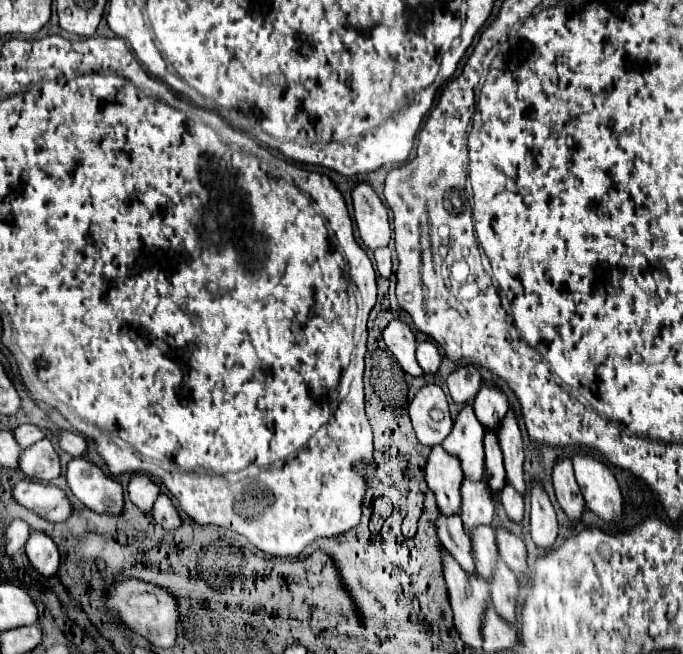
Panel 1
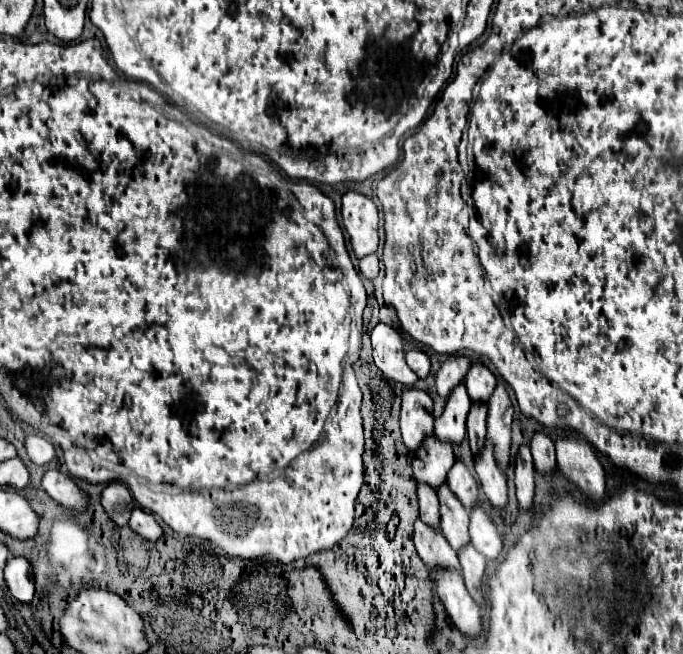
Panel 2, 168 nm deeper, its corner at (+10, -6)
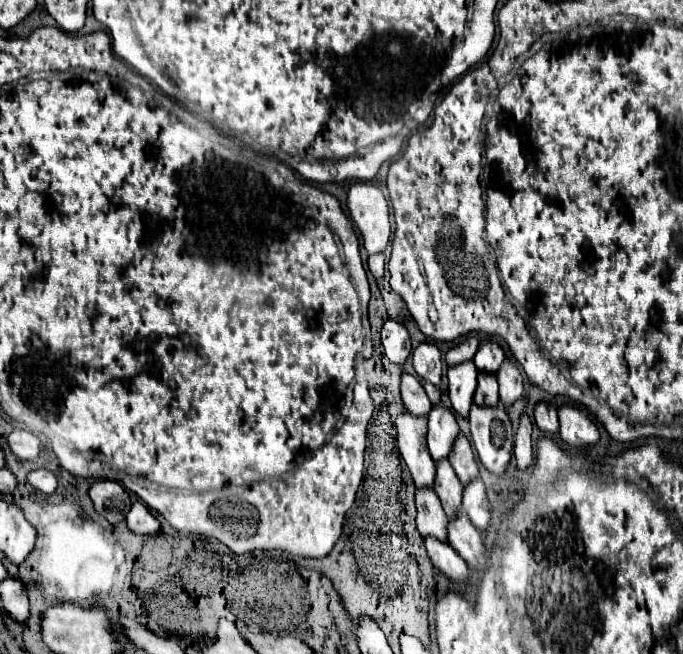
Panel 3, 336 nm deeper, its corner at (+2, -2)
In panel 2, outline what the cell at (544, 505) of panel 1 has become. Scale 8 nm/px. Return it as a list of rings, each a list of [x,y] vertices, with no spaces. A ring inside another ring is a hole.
[[[521,445],[517,459],[515,459],[515,485],[517,485],[517,499],[521,511],[531,511],[533,495],[535,495],[535,467],[533,457],[527,445]]]

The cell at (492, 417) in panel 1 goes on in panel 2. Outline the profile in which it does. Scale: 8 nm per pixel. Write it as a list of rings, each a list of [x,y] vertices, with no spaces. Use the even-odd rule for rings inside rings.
[[[471,365],[465,377],[465,387],[473,403],[489,403],[489,397],[493,395],[495,385],[497,385],[497,379],[487,367]]]

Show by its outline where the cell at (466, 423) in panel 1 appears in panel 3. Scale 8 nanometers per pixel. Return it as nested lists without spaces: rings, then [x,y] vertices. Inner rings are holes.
[[[467,361],[465,365],[449,367],[447,377],[449,377],[449,399],[451,399],[451,405],[459,415],[467,417],[469,415],[469,407],[473,403],[475,385],[477,385],[477,367],[473,365],[473,361]]]

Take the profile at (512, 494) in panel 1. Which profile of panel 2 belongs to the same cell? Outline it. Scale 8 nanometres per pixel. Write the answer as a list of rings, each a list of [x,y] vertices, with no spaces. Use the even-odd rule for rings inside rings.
[[[487,441],[483,451],[475,457],[475,471],[479,475],[481,487],[489,499],[489,503],[495,509],[505,509],[507,507],[507,481],[505,481],[505,475],[495,465],[491,441]]]

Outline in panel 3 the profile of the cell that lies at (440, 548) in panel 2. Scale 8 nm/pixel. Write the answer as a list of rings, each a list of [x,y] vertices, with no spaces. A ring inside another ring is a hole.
[[[415,489],[415,507],[417,507],[417,529],[419,533],[433,535],[441,541],[447,541],[447,517],[441,507],[439,497],[433,489]]]

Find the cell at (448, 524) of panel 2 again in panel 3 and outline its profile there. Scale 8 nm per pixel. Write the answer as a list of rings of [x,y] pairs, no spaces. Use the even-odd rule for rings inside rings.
[[[437,461],[437,475],[433,481],[433,491],[441,499],[441,505],[447,513],[447,517],[455,517],[455,513],[461,509],[461,491],[463,485],[459,477],[455,475],[449,461]]]

